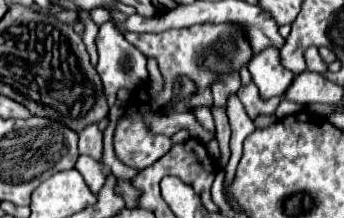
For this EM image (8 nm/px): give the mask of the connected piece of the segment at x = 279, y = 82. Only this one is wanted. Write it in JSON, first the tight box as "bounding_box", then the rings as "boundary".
{"bounding_box":[248,46,294,98],"boundary":[[[268,46],[254,54],[248,62],[248,70],[262,98],[282,96],[294,78],[294,74],[280,64],[280,50],[276,46]]]}

